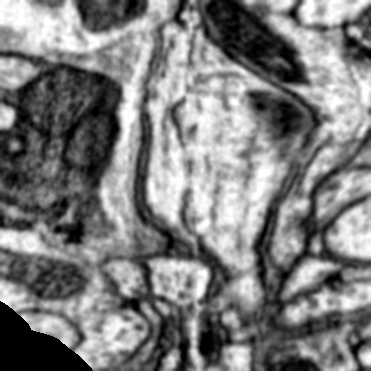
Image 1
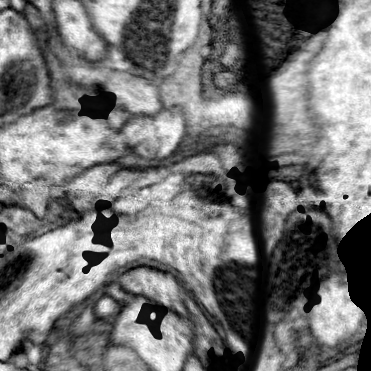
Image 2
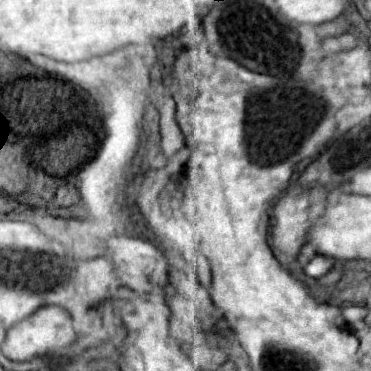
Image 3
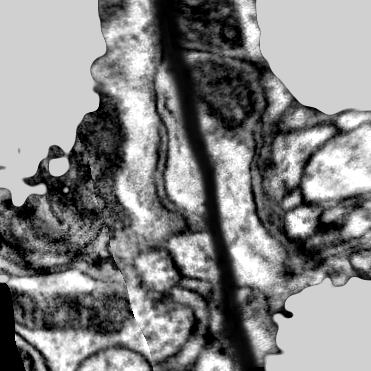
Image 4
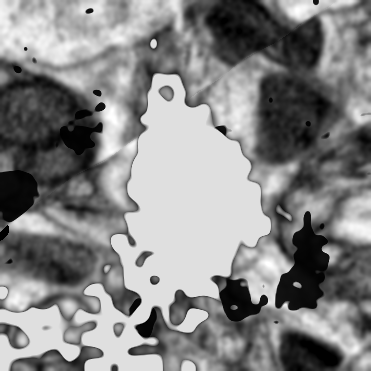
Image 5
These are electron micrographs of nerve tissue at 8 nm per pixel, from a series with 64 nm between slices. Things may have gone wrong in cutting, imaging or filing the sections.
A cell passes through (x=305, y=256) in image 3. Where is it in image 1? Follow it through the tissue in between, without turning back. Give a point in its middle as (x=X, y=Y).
(x=315, y=246)

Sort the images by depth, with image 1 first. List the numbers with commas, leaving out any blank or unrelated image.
1, 4, 5, 3, 2

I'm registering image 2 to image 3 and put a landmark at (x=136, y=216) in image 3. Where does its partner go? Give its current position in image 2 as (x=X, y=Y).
(x=200, y=149)

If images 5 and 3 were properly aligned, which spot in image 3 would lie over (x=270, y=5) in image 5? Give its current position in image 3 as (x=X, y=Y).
(x=272, y=3)

